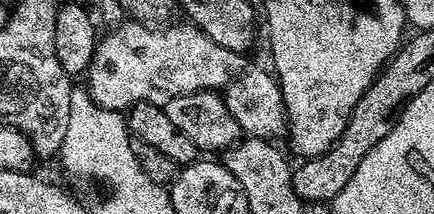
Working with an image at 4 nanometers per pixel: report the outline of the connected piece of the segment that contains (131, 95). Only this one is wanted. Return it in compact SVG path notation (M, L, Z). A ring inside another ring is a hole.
M124 20L109 34L101 33L86 71L88 95L102 108L124 112L140 102L164 107L172 98L181 98L199 90L215 90L222 95L230 116L234 116L247 137L276 140L283 130L285 133L289 129L288 114L284 111L279 81L267 69L264 71L258 63L251 62L247 53L230 52L222 48L222 44L214 44L214 40L210 40L210 36L203 34L196 26L183 25L157 28L152 24Z

